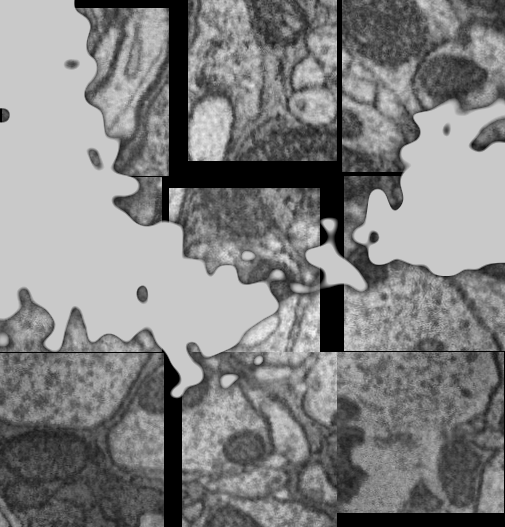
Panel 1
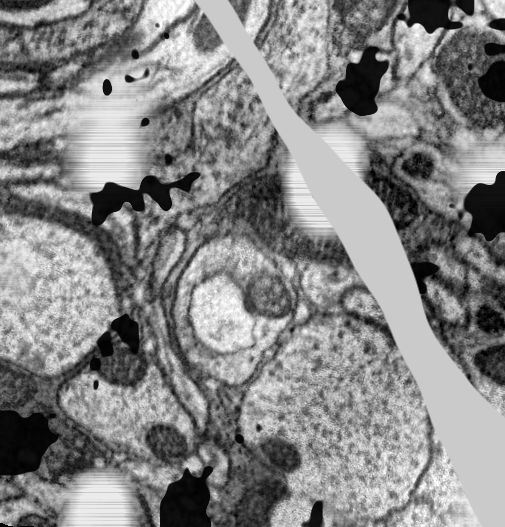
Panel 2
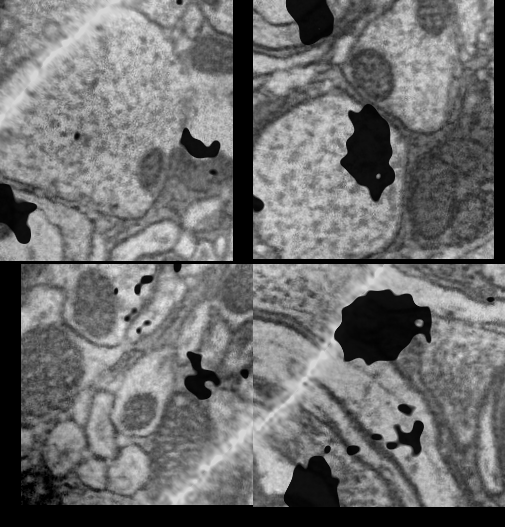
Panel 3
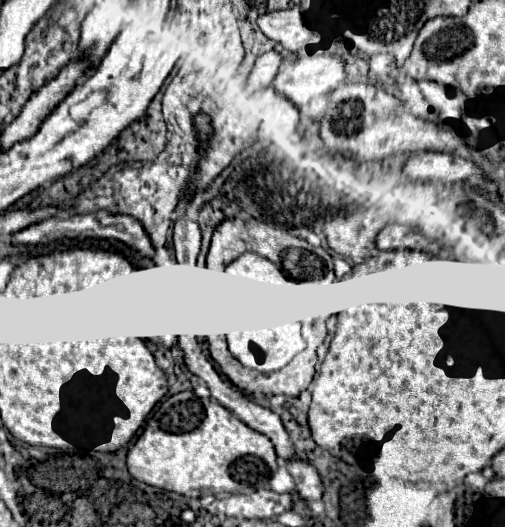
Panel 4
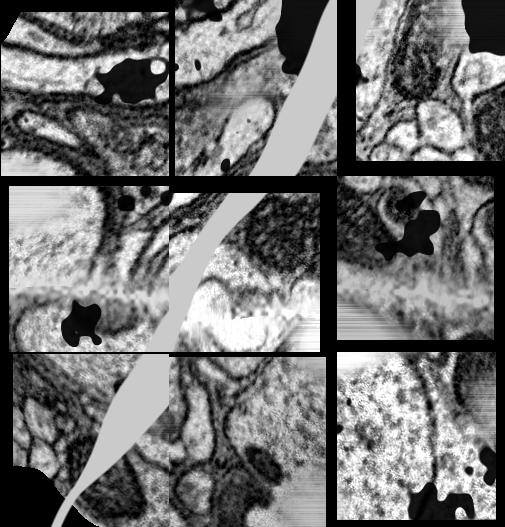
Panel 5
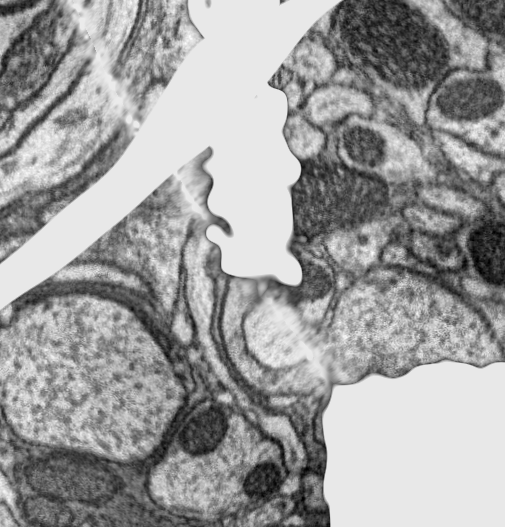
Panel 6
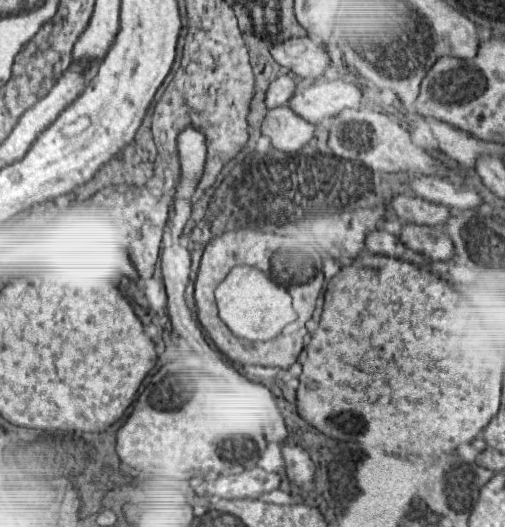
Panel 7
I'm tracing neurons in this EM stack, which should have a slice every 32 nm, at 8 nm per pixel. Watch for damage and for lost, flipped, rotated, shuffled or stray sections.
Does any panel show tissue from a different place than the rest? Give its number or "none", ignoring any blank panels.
none

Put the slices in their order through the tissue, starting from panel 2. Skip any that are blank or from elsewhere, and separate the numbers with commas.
2, 4, 7, 6, 3, 5, 1

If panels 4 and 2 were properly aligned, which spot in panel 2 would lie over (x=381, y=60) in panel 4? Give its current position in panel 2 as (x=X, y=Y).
(x=464, y=135)

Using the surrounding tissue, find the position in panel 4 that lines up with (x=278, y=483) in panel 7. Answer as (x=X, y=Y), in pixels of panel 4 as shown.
(x=288, y=505)

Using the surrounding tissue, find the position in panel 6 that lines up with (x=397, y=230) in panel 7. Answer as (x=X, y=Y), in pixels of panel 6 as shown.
(x=410, y=244)

